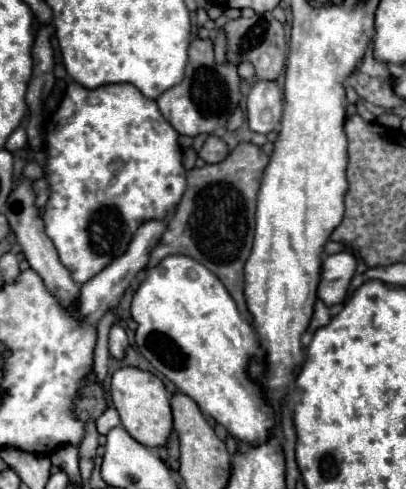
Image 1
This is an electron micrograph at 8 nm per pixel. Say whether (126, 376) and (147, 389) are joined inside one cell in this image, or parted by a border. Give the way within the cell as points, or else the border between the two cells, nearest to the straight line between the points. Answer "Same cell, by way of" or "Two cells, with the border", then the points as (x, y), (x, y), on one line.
Same cell, by way of (134, 389)

